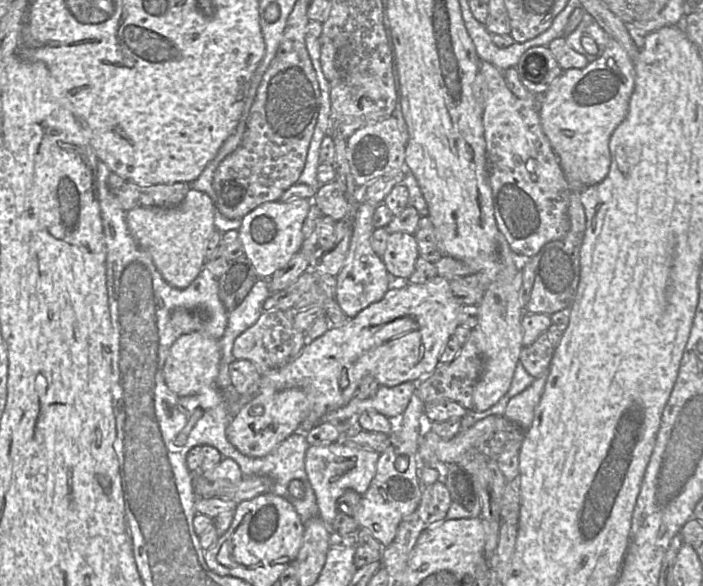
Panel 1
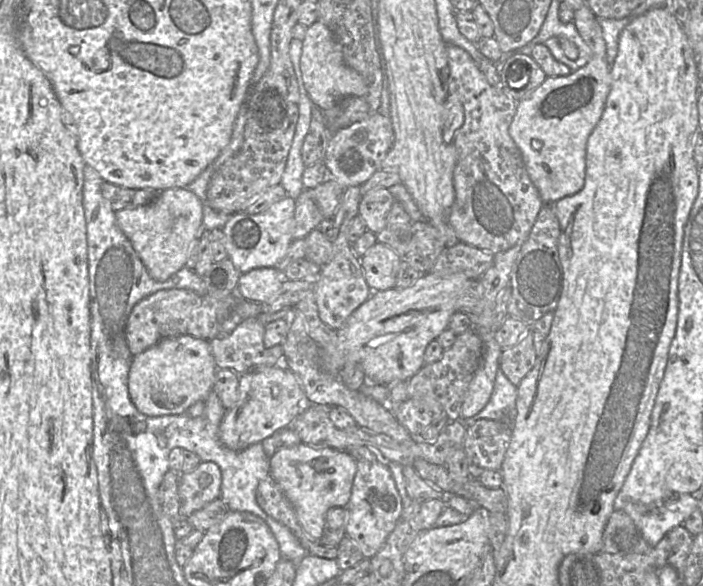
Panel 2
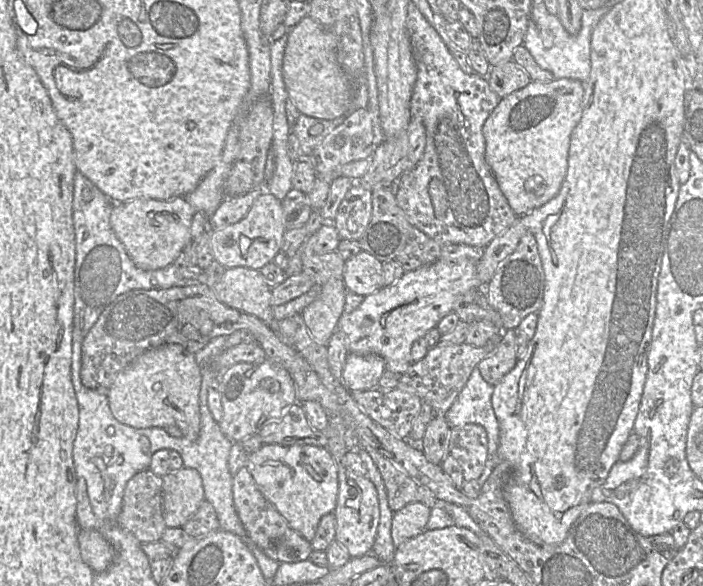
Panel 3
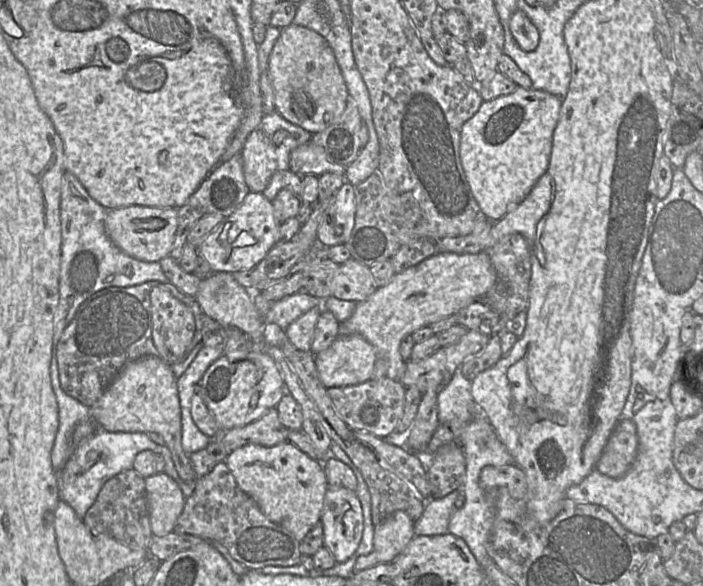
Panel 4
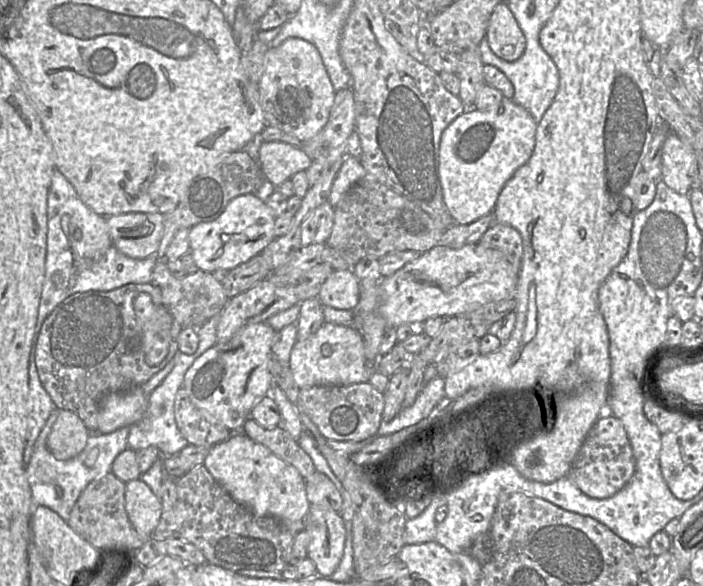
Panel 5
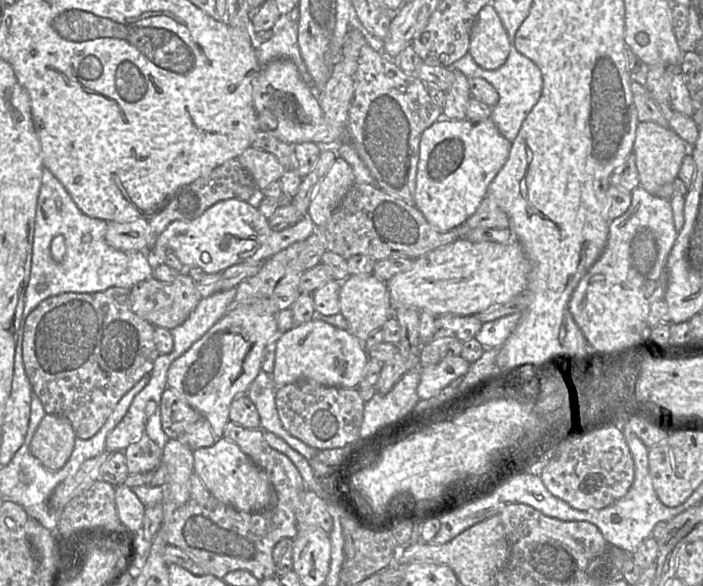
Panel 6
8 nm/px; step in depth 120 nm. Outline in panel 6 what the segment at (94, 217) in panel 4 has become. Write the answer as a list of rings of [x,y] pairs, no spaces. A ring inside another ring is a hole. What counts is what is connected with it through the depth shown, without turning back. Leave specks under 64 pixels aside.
[[[44,167],[40,190],[37,198],[31,271],[24,290],[25,319],[45,299],[63,293],[94,293],[102,292],[111,287],[132,288],[140,282],[153,277],[153,268],[147,260],[146,251],[120,251],[106,241],[107,222],[84,214],[75,204],[65,187]],[[57,236],[62,236],[65,254],[57,262],[51,255],[51,243]]]

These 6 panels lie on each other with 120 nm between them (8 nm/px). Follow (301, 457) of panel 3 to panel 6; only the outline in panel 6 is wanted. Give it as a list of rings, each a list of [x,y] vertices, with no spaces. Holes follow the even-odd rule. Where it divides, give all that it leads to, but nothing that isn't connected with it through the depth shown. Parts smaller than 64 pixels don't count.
[[[219,438],[212,446],[193,451],[193,472],[220,502],[240,511],[260,511],[274,501],[274,491],[267,474],[231,440]]]

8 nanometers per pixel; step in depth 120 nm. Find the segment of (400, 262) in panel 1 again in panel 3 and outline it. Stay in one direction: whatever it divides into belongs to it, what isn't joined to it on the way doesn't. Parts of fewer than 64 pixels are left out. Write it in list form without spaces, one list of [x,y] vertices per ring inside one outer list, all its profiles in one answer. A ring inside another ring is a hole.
[[[361,251],[345,262],[342,279],[348,292],[366,297],[384,287],[383,263],[371,254]]]

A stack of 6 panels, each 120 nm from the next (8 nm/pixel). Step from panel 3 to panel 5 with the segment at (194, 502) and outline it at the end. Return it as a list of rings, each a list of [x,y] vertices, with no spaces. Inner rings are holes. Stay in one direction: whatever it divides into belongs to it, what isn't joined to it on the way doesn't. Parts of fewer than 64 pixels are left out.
[[[140,478],[130,480],[126,482],[125,508],[138,535],[149,540],[163,512],[159,497]]]

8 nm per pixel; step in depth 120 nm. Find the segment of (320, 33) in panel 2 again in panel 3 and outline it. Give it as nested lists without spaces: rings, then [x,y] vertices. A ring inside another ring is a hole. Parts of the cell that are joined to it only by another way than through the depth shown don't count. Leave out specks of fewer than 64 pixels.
[[[309,16],[301,19],[288,32],[283,56],[282,76],[290,100],[301,115],[332,120],[347,115],[352,109],[356,81],[347,75],[338,62],[336,37]]]

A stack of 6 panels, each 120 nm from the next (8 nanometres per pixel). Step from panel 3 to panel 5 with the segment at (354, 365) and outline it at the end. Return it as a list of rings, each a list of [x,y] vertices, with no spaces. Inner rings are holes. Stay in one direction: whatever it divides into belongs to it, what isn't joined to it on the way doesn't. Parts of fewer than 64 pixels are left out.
[[[328,322],[309,338],[297,341],[291,351],[289,368],[299,389],[366,383],[373,374],[373,366],[366,359],[364,341],[358,330]]]

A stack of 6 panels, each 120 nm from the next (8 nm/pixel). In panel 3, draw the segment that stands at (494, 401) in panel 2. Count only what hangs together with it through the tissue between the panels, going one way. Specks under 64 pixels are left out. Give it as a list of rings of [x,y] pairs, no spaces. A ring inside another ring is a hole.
[[[475,368],[452,406],[445,413],[451,428],[475,423],[481,425],[488,439],[488,459],[498,459],[500,446],[499,422],[491,397],[494,385],[486,382]]]

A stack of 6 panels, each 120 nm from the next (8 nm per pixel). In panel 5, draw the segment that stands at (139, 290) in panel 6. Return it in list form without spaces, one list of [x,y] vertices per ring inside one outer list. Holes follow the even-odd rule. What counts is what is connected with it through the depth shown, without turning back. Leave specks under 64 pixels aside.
[[[164,259],[156,261],[149,283],[160,289],[161,304],[171,313],[176,327],[187,328],[202,325],[203,320],[218,314],[233,298],[226,294],[221,282],[212,273],[198,270],[183,278],[175,278],[169,271]]]

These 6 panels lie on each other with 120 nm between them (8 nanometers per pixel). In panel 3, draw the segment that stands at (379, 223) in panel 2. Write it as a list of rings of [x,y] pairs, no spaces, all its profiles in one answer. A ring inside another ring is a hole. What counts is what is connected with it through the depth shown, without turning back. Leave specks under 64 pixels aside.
[[[352,186],[342,200],[333,226],[341,240],[358,240],[372,216],[372,189]]]

